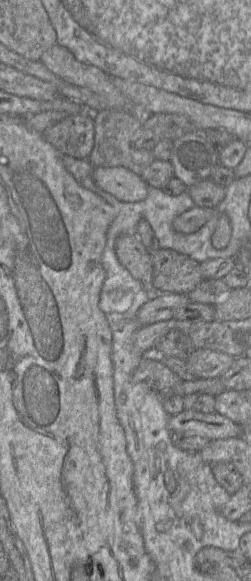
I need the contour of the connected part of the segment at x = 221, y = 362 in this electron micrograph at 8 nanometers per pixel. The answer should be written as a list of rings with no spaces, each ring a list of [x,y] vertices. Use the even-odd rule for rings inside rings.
[[[196,349],[186,360],[195,379],[218,378],[233,363],[235,357],[211,349]]]

